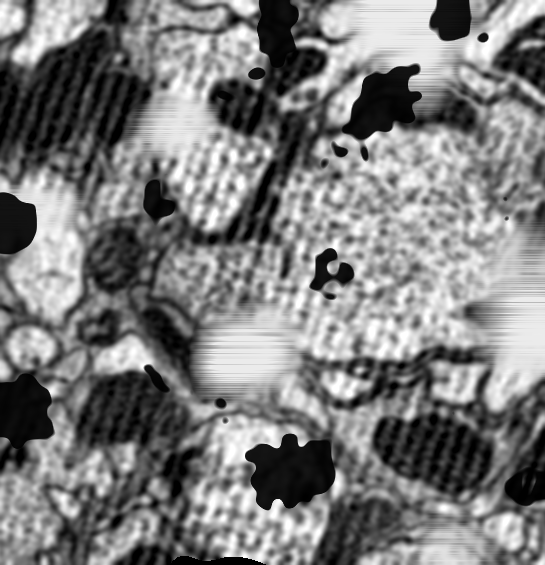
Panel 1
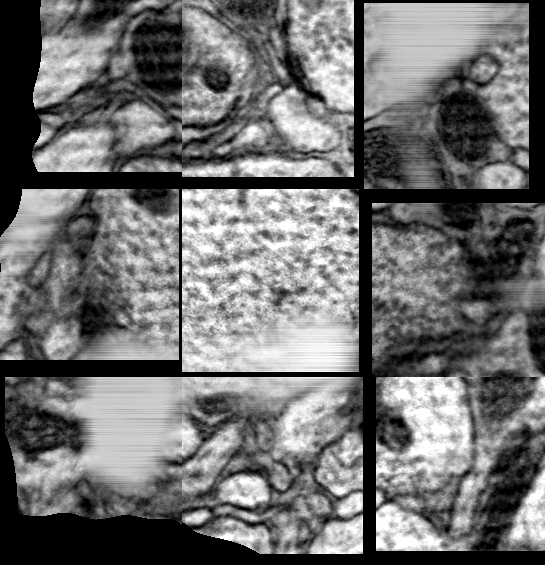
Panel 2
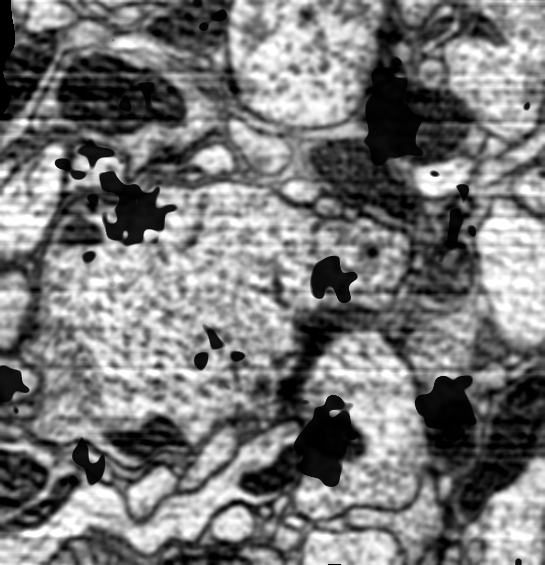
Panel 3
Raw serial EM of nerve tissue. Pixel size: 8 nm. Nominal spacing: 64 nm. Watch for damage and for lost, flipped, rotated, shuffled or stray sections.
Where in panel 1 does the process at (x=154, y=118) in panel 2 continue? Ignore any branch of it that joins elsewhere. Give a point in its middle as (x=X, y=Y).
(x=457, y=383)

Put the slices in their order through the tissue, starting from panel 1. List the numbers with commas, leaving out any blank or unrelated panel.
1, 3, 2

